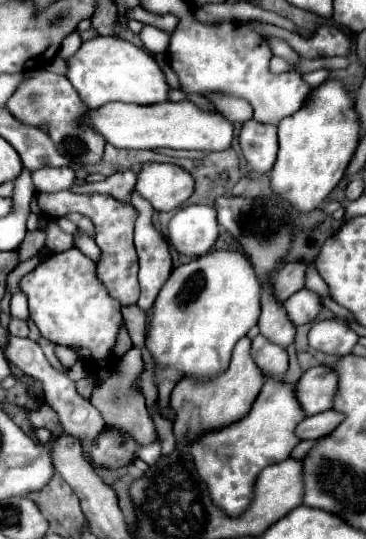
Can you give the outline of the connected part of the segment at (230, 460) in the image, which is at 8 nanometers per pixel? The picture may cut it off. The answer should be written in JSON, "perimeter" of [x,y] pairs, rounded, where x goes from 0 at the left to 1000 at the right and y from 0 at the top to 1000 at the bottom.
{"perimeter":[[[730,703],[702,744],[691,748],[680,770],[664,781],[648,781],[593,803],[549,807],[522,829],[516,840],[533,852],[549,889],[571,900],[582,933],[626,955],[658,955],[691,922],[691,892],[730,863],[779,855],[795,833],[817,822],[801,807],[806,788],[833,774],[822,763],[801,714],[779,714],[773,703]]]}

